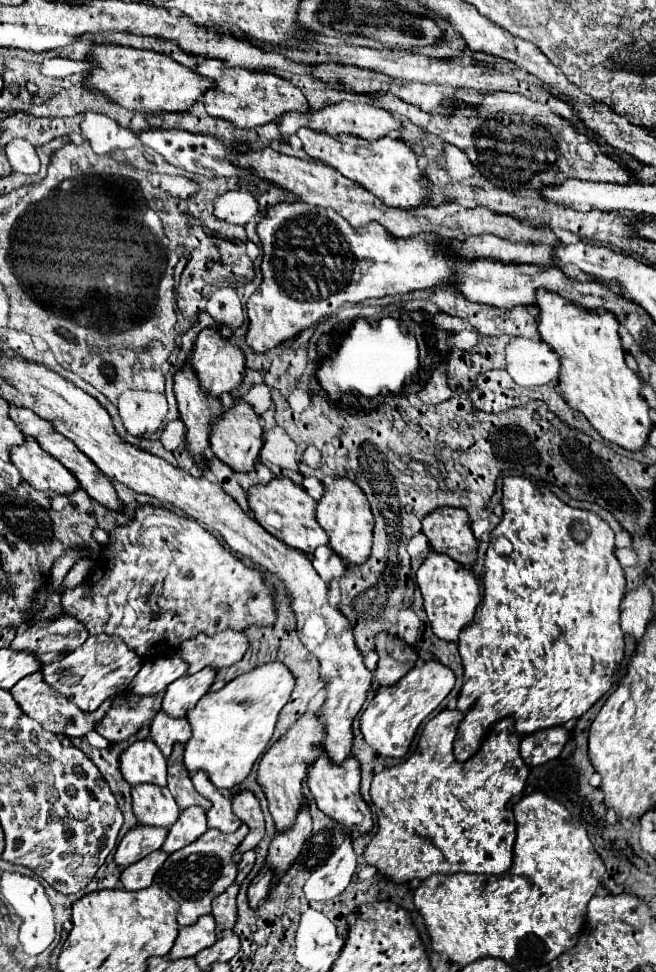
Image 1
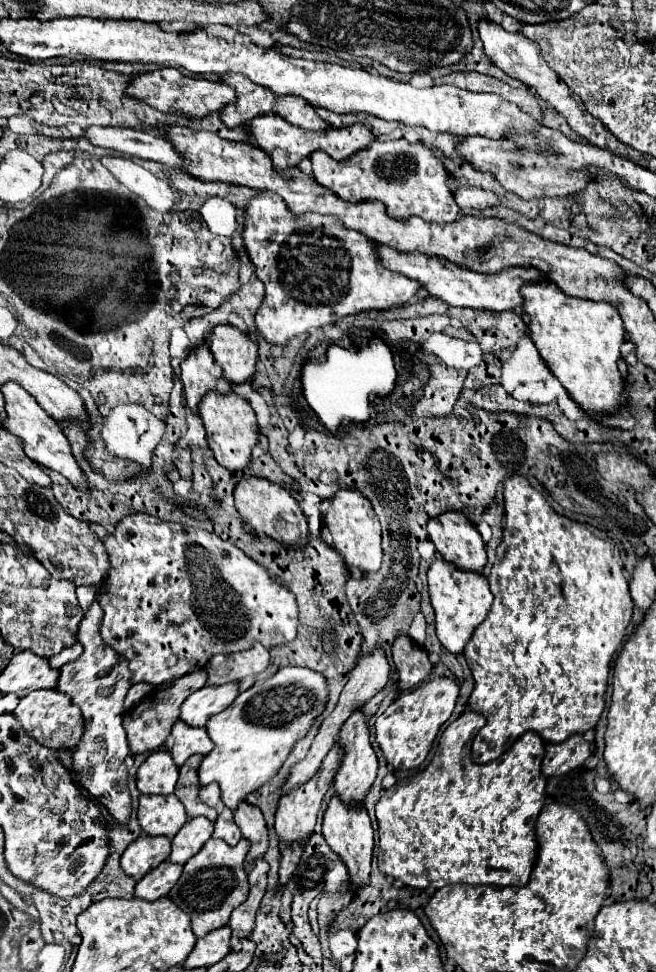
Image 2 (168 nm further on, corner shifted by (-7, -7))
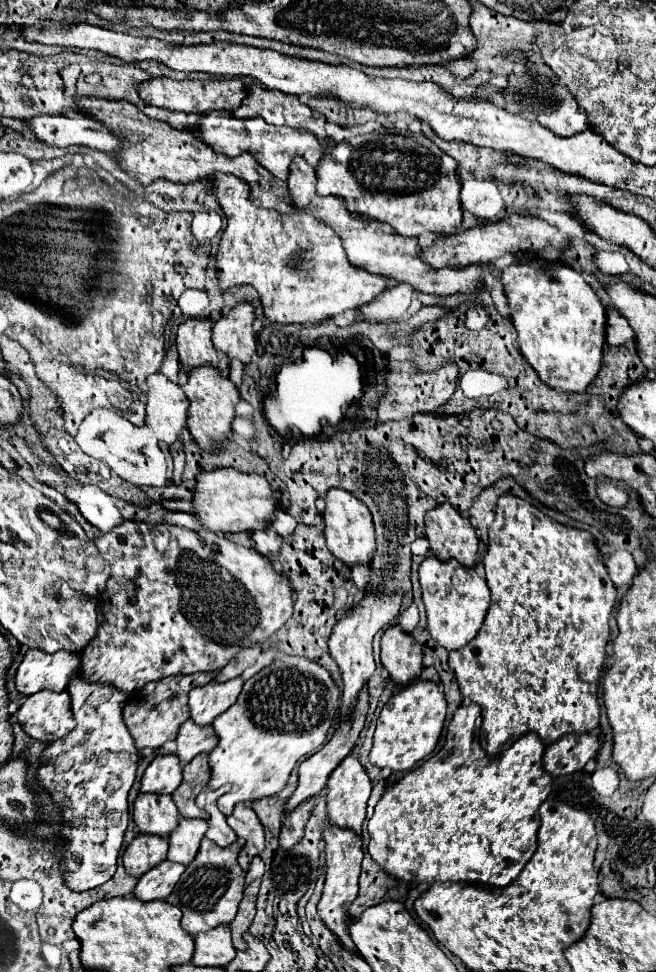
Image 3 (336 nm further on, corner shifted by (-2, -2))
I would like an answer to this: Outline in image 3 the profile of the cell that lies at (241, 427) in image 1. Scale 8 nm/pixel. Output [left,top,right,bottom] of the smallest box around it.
[182,365,240,449]

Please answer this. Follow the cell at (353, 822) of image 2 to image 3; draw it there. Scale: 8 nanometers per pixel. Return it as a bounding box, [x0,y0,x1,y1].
[316,823,364,955]

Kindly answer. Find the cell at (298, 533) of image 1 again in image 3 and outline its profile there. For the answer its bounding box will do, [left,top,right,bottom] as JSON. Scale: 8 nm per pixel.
[192,469,278,533]

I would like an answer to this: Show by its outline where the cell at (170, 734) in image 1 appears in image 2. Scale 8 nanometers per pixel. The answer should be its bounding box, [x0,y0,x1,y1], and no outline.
[169,720,213,766]

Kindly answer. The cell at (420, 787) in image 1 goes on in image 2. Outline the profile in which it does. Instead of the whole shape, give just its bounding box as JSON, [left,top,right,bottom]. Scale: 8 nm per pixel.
[375,714,543,888]

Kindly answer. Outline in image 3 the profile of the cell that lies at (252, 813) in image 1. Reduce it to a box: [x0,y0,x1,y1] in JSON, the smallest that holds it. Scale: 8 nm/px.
[228,803,264,857]

